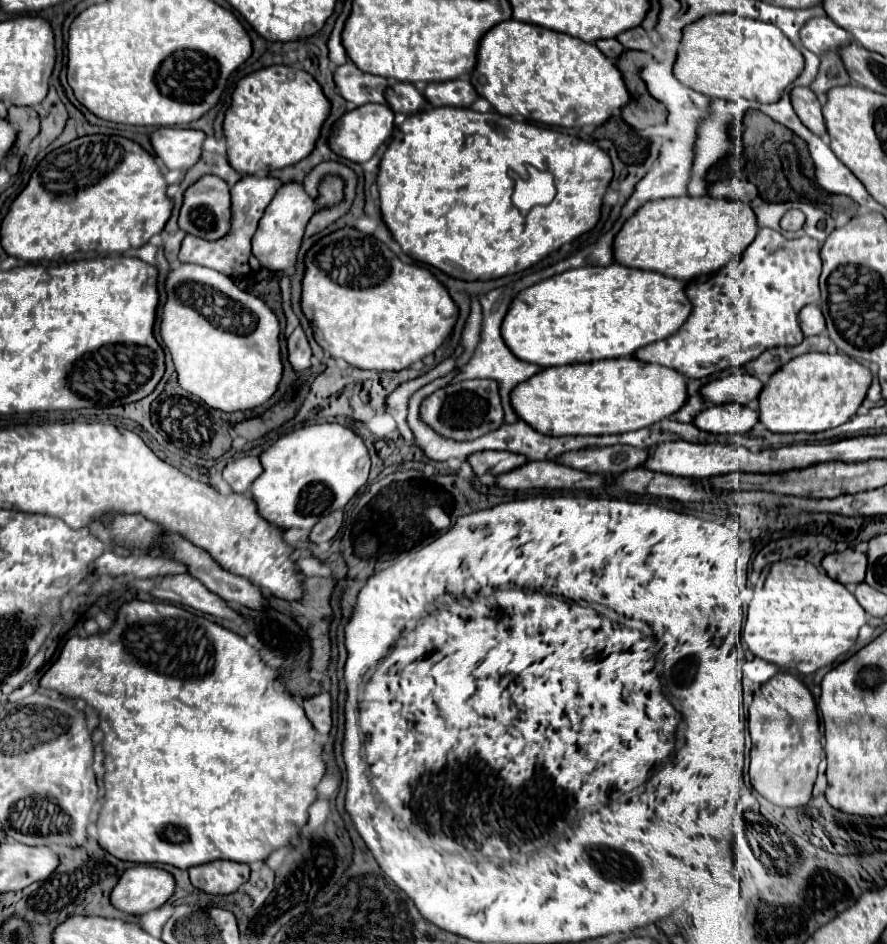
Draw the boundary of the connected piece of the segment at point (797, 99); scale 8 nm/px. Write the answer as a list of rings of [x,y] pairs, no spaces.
[[[794,87],[790,93],[790,101],[794,105],[794,113],[798,115],[798,119],[816,135],[824,135],[826,133],[826,125],[822,119],[822,111],[820,111],[820,103],[816,101],[814,93],[808,87]]]

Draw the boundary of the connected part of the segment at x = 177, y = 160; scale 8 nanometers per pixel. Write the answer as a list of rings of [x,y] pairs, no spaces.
[[[160,127],[150,135],[154,155],[168,167],[168,169],[190,169],[202,149],[204,141],[202,131],[194,129],[172,129],[172,127]]]

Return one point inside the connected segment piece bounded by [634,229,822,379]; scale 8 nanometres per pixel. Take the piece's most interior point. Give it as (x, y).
(748, 306)

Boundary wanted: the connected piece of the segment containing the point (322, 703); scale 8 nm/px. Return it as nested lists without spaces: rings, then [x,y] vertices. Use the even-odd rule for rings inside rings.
[[[322,691],[316,697],[304,699],[304,711],[310,717],[310,721],[314,723],[316,731],[320,737],[328,737],[330,729],[332,729],[332,697],[328,691]]]

